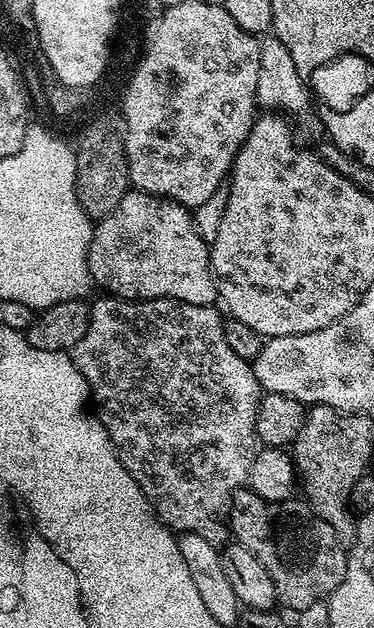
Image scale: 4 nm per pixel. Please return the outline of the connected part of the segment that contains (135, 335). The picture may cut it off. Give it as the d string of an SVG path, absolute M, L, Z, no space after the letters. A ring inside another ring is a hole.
M105 294L102 297L102 300L92 301L87 334L83 334L83 338L79 338L79 342L71 350L72 362L79 370L79 374L83 374L89 387L95 415L107 430L118 460L129 471L139 490L143 490L143 494L149 500L150 508L157 513L158 520L174 533L190 532L216 546L224 545L231 532L225 521L227 501L230 499L231 490L240 489L249 475L251 459L249 447L255 444L253 422L257 417L257 401L263 395L263 389L255 378L250 361L239 358L239 354L235 354L231 346L227 346L225 320L216 312L216 307L188 304L182 300L123 300L116 294Z

